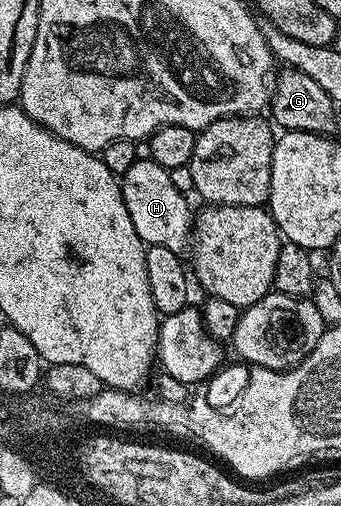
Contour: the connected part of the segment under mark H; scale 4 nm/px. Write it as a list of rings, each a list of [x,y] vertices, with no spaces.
[[[148,156],[138,157],[127,172],[120,175],[121,202],[127,204],[127,216],[131,216],[131,224],[135,224],[135,232],[139,232],[142,243],[146,247],[166,246],[181,252],[190,245],[193,228],[194,211],[189,211],[190,199],[171,184],[168,170],[164,170],[158,162]]]

